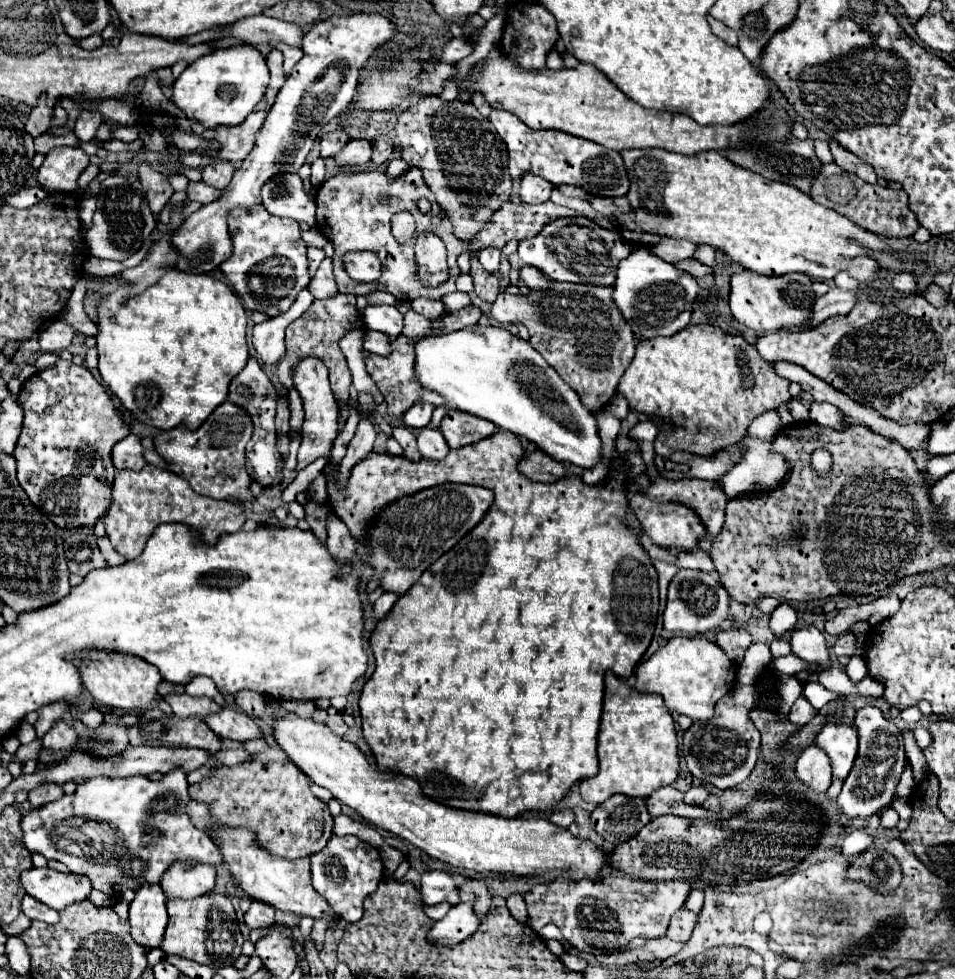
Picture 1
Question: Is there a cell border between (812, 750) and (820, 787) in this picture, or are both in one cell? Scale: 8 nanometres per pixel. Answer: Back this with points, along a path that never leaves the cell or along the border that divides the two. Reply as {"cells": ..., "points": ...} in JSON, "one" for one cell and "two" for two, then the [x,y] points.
{"cells":"one","points":[[815,769]]}

